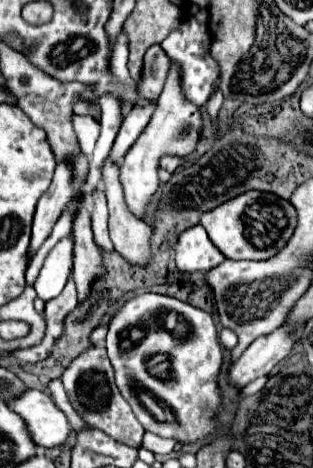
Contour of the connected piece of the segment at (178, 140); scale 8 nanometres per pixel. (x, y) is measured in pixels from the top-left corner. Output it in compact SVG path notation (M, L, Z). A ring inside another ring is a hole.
M173 65L169 69L165 89L159 97L157 109L155 109L149 125L139 135L139 139L133 143L133 147L127 151L127 155L121 163L121 183L123 183L123 189L125 189L125 201L137 217L145 215L145 207L149 205L153 193L157 191L157 185L159 185L159 177L157 177L159 157L161 155L177 155L177 157L189 155L197 145L199 131L201 131L199 107L195 107L193 103L187 103L183 99L181 89L179 89L179 73L177 73L177 67Z

